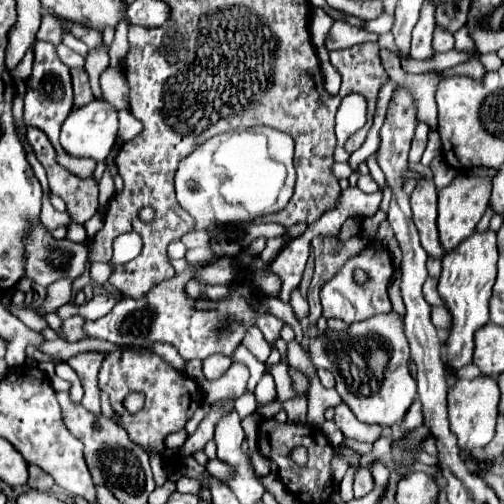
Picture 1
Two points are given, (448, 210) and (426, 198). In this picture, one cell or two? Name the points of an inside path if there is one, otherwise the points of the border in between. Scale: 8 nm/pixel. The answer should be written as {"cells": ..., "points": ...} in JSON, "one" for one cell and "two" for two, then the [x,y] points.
{"cells":"two","points":[[438,189],[437,227],[439,230],[439,239],[441,240],[442,246],[444,247],[446,253]]}

